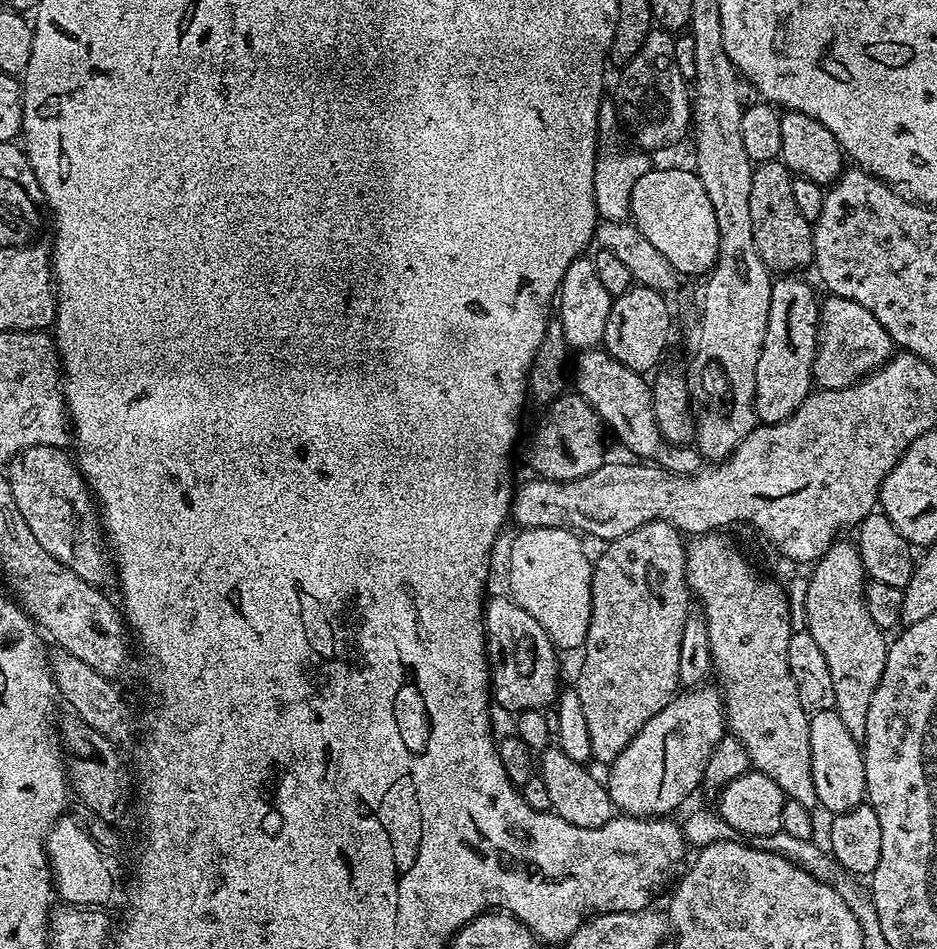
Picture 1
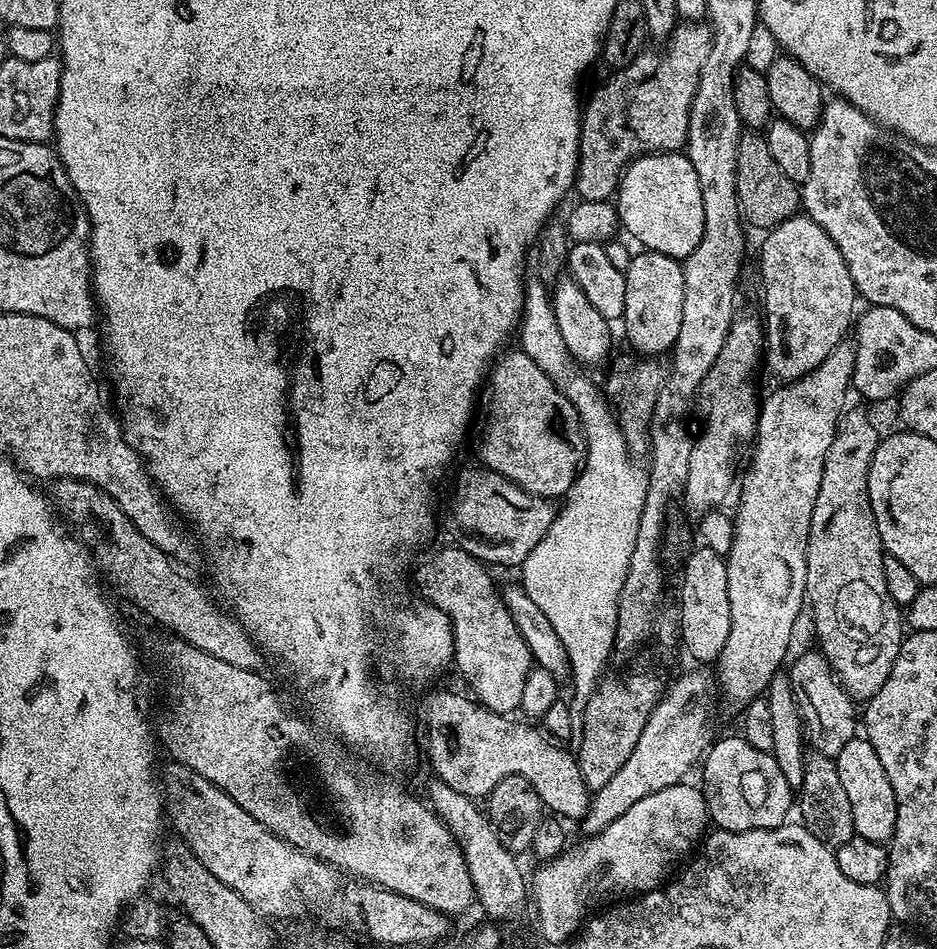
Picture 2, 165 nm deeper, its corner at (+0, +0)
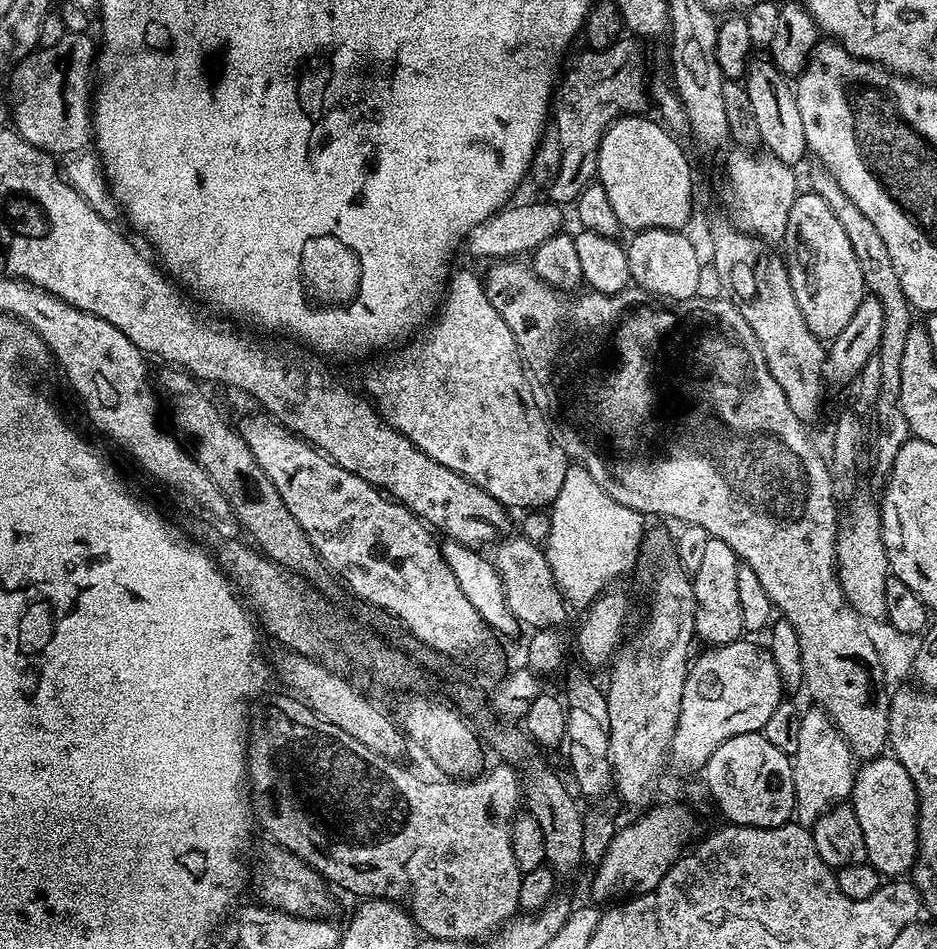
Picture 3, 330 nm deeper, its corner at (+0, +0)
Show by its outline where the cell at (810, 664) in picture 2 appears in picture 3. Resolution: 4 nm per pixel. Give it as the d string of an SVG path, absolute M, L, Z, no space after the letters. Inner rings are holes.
M804 708L798 726L798 750L790 757L794 774L795 819L805 826L811 826L822 814L837 804L847 801L856 781L857 765L846 738L824 713L823 708Z

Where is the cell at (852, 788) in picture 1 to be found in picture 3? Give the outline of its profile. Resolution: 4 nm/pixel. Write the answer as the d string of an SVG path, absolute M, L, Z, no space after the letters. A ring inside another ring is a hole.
M891 754L863 761L856 769L850 803L854 814L858 814L862 838L866 838L867 863L873 864L884 878L900 878L911 873L916 851L920 849L920 799L916 797L910 774L906 774L906 766Z

